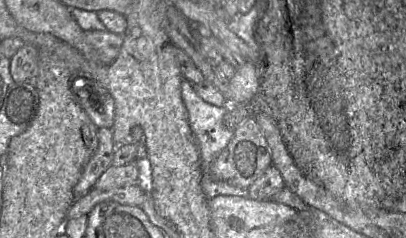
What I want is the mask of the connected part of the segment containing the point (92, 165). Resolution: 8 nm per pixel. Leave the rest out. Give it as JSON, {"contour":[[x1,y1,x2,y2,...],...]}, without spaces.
{"contour":[[109,128,97,130,98,145,84,165,77,183,73,188,74,200,90,191,98,178,112,165,115,143]]}

